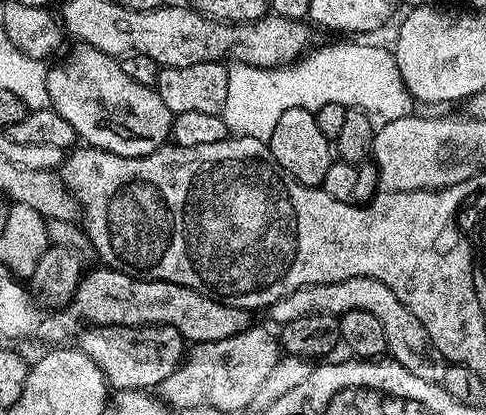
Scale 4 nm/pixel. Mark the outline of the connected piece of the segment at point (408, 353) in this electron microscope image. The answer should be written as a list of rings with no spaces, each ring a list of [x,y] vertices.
[[[348,277],[348,281],[301,287],[296,289],[296,293],[288,293],[288,297],[280,297],[280,301],[276,301],[268,308],[268,315],[275,325],[281,325],[309,315],[341,317],[344,313],[352,313],[352,309],[364,309],[364,313],[374,314],[379,319],[380,325],[384,325],[384,337],[388,337],[386,349],[389,358],[404,365],[408,373],[413,373],[423,381],[442,382],[448,364],[440,349],[432,345],[432,337],[428,337],[428,329],[420,325],[418,318],[402,304],[396,293],[392,293],[392,289],[388,289],[388,285],[372,277]]]

